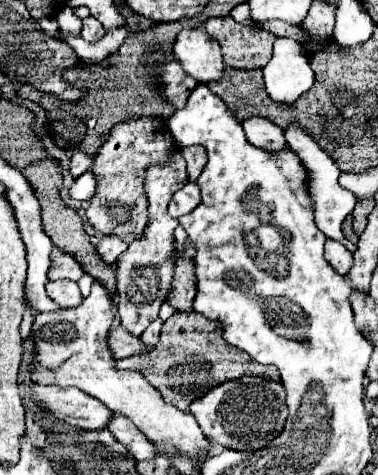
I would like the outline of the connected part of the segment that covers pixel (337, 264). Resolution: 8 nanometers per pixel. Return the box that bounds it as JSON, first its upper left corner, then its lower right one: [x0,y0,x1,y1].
[325,239,353,275]

